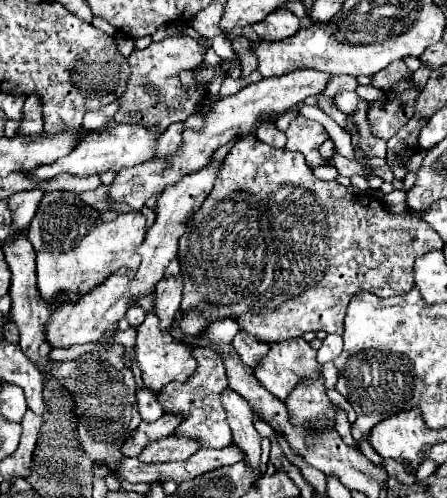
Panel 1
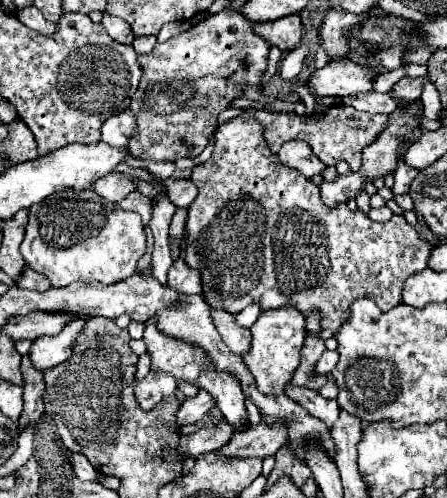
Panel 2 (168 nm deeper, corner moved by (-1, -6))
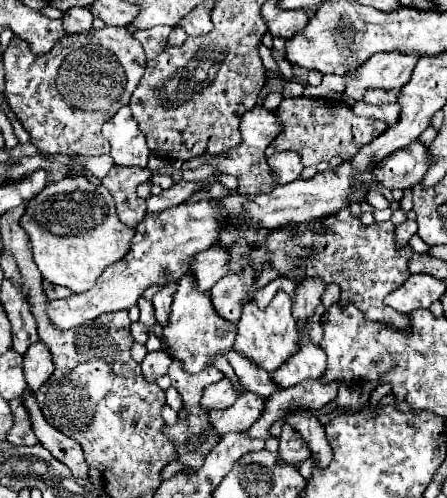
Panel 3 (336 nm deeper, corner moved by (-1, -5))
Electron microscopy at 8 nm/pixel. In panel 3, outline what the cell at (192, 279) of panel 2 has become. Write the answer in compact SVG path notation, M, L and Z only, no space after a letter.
M213 245L207 251L201 251L195 255L189 269L195 275L197 287L201 291L211 289L223 275L227 275L227 263L229 263L229 251L221 245Z

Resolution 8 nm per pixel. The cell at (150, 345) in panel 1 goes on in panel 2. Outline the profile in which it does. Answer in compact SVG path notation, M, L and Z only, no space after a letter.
M147 320L145 322L143 340L147 344L147 352L151 354L151 370L153 372L167 372L177 382L183 380L183 382L189 382L189 384L197 384L197 388L203 388L209 394L213 394L215 406L223 412L225 420L229 424L233 424L235 432L241 432L241 428L247 428L249 426L249 416L247 416L247 408L245 408L245 394L241 392L239 380L235 376L231 376L231 374L215 372L213 366L211 366L209 356L201 348L197 348L193 344L185 344L181 340L173 340L173 338L161 336L157 332L157 326L155 326L153 320Z

